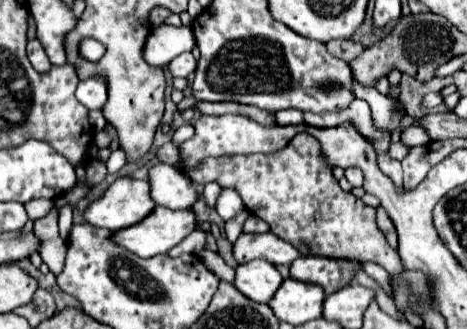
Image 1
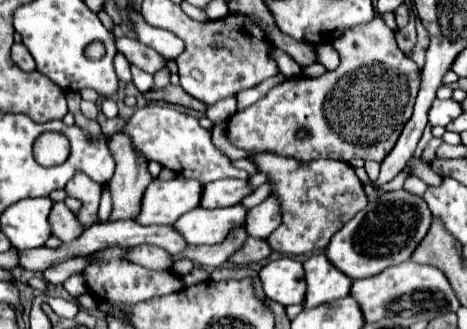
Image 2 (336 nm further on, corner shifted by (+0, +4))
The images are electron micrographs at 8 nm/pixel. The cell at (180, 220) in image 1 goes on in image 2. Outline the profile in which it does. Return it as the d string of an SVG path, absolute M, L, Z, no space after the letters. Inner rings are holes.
M232 205L232 207L224 207L224 209L204 209L204 207L196 207L188 213L184 213L172 227L186 239L186 243L190 245L214 245L226 239L226 235L238 227L244 225L246 219L246 209L242 205Z

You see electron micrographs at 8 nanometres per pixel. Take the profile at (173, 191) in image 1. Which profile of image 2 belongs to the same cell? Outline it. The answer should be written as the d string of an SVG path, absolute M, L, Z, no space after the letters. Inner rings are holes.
M218 179L212 183L206 183L202 187L202 197L200 197L200 207L216 209L216 207L230 207L238 205L244 195L248 195L252 189L248 187L246 181L240 179Z

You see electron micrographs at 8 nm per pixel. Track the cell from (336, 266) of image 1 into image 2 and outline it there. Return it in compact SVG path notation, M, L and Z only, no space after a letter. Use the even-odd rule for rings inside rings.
M404 189L394 193L380 193L338 233L334 233L324 253L328 261L350 279L372 277L390 265L408 261L412 251L424 239L430 223L432 213L428 211L428 205L422 197L416 197Z

